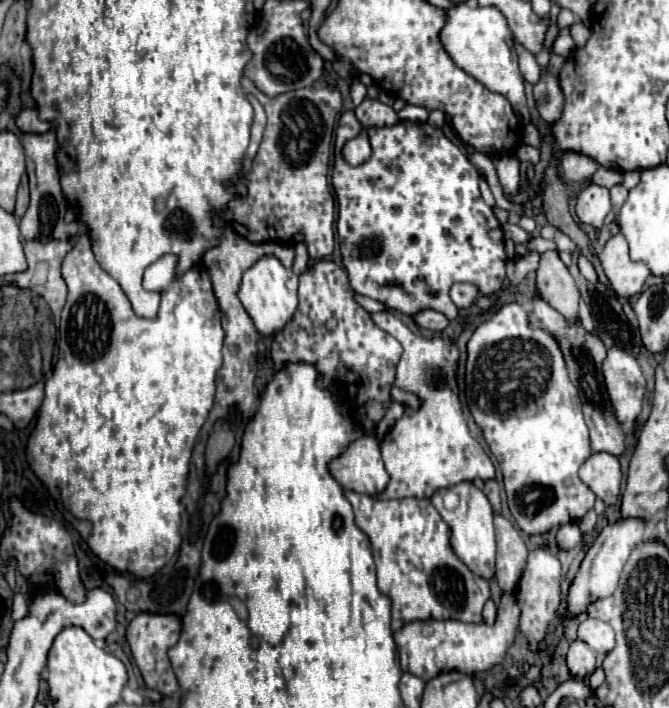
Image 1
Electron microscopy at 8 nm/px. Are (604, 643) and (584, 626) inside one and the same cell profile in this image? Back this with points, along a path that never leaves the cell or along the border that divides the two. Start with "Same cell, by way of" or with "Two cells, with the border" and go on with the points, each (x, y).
Same cell, by way of (595, 632)

